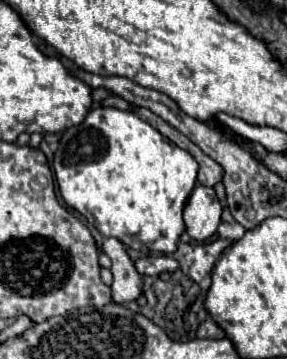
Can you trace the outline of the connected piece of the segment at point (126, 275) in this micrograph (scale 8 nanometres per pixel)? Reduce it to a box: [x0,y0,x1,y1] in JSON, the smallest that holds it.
[103,238,143,304]

